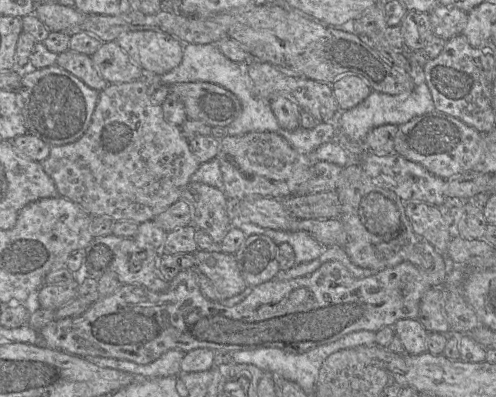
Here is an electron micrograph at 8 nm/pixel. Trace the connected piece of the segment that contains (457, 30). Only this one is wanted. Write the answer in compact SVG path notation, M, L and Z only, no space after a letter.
M438 4L429 12L429 19L433 34L448 40L462 33L468 13L456 7Z

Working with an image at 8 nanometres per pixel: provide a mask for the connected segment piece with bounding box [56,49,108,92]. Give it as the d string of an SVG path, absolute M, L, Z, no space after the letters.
M67 49L58 54L56 65L69 71L98 92L108 85L94 68L91 56L86 54Z

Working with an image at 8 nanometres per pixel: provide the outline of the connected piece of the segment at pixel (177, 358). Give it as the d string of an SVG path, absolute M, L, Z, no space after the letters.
M180 349L168 350L149 364L138 364L129 360L108 357L86 356L83 358L99 367L120 370L135 377L155 378L180 373L180 364L184 355L185 352Z

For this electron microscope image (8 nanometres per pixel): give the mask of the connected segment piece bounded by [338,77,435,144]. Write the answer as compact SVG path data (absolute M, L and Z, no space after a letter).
M415 77L415 87L410 93L389 95L372 90L369 96L352 109L342 112L338 129L351 142L363 144L366 135L375 127L392 124L401 126L411 119L435 110L431 92L425 81Z

